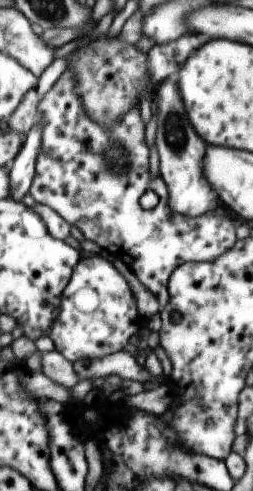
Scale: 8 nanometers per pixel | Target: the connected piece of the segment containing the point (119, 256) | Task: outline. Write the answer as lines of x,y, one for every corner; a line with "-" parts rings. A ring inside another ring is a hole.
65,69
58,81
38,101
36,122
40,127
40,149
36,155
34,177
29,185
29,194
36,203
47,205
64,221
76,227
85,239
92,241
104,249
118,261
122,261
134,277
146,287
154,297
160,309
167,305
168,292
166,283
175,267
184,262
210,263
228,251
234,242
234,227
224,213
214,211
196,217
182,217
168,207
168,191
164,181
158,175
150,177
148,171
148,147
144,141
144,123
140,119
138,107
134,105
130,111
120,115
118,123
110,129
92,121
80,99
74,93
74,73
-
144,191
154,191
158,197
156,207
150,211
138,205
138,197

